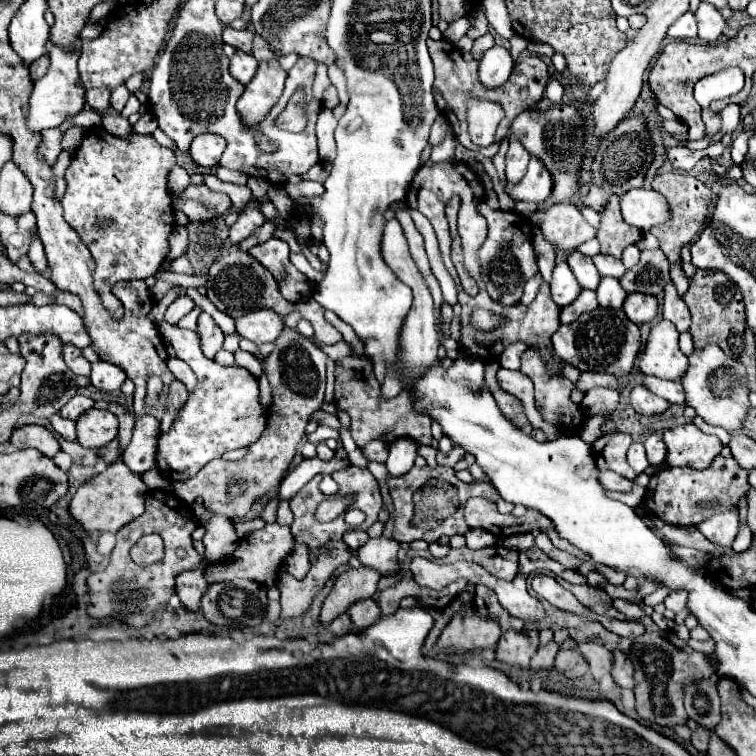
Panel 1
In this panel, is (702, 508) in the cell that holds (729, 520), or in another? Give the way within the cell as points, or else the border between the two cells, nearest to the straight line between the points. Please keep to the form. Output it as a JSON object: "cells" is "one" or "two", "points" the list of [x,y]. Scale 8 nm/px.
{"cells":"two","points":[[696,527],[696,525],[699,524],[699,522],[707,520],[707,518],[710,518],[716,512]]}

